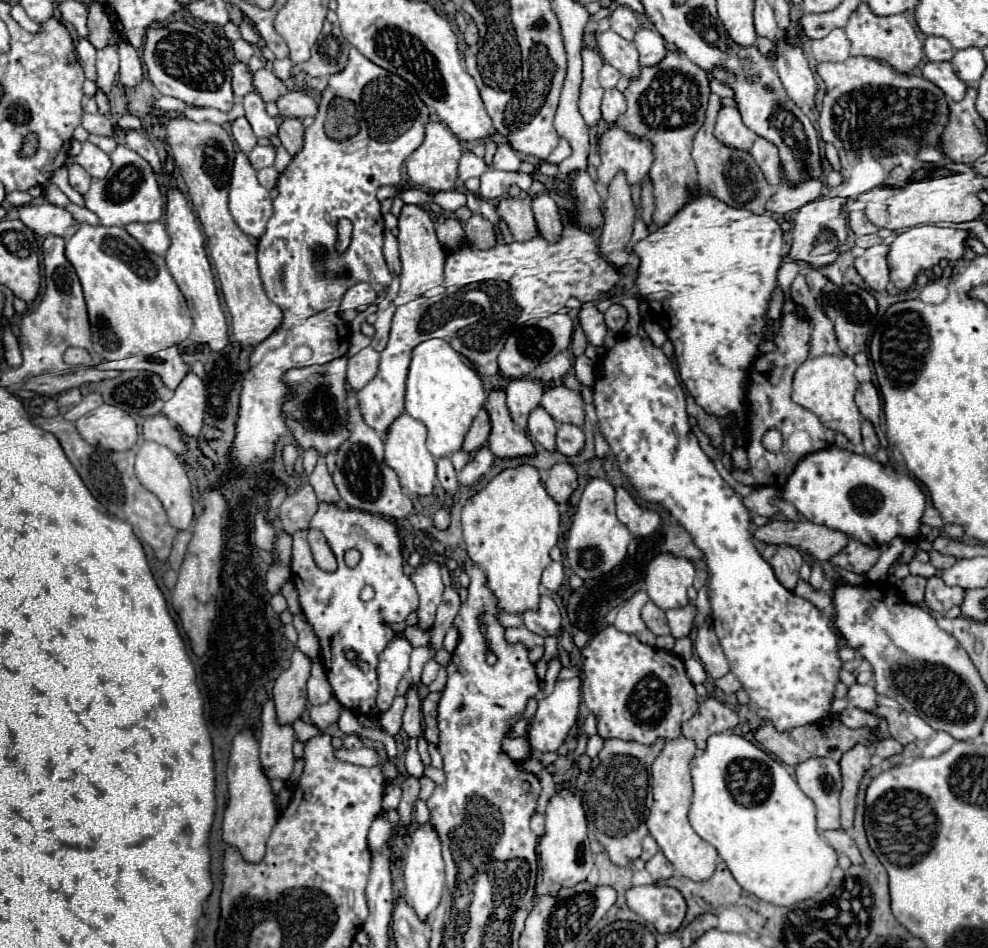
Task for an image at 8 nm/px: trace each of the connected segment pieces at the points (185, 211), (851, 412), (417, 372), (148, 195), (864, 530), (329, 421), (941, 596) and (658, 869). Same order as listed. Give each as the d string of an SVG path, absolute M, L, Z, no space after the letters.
M167 187L165 225L167 225L167 233L171 237L171 245L169 245L167 255L165 255L167 269L173 275L175 283L179 285L181 293L185 295L187 307L189 307L191 317L193 317L193 331L191 331L189 339L195 343L205 343L213 351L221 351L229 343L227 341L227 321L225 321L225 313L223 313L221 303L219 303L213 271L211 271L209 259L205 255L205 247L203 247L205 237L203 237L203 233L195 221L193 211L189 209L185 195L177 187Z
M803 275L795 277L795 281L791 285L791 297L795 303L805 307L805 311L811 319L811 325L813 325L811 351L809 351L807 361L795 371L791 399L797 405L805 407L807 411L815 413L825 427L829 427L833 431L841 431L851 443L857 445L857 443L861 443L861 413L853 401L855 391L859 387L859 383L855 379L855 361L839 349L833 321L825 315L821 299L807 287Z
M427 339L413 349L407 375L405 411L427 427L427 449L435 457L449 457L461 449L475 415L485 403L483 381L477 371L443 339Z
M117 145L117 149L111 153L111 161L113 161L113 167L109 175L105 179L95 179L91 183L91 189L85 195L85 207L91 209L99 217L101 225L107 225L107 227L111 225L123 227L133 221L141 221L141 223L159 221L163 217L165 199L161 195L161 189L151 165L125 145Z
M835 445L803 457L787 479L787 483L781 487L781 495L785 501L793 503L807 521L847 533L849 537L855 537L867 545L887 545L895 535L901 535L903 539L915 537L919 533L921 515L925 509L925 495L911 477L899 475L893 467L889 469L869 459L867 455L857 455Z
M347 355L337 357L325 365L309 365L295 367L283 375L283 383L291 389L281 405L281 415L285 425L289 427L295 443L307 451L315 449L321 455L337 453L339 447L349 439L349 403L345 389L345 371L347 371Z
M929 577L925 587L925 603L931 611L947 613L953 605L961 605L965 599L965 589L947 587L939 577Z
M661 851L647 861L645 869L653 877L653 881L663 881L663 879L669 879L673 875L673 865L667 861L667 857Z

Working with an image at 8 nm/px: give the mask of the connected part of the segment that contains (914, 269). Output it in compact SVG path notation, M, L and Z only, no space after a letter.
M919 225L913 227L905 233L899 233L895 241L889 245L889 271L891 271L891 281L899 289L909 289L919 275L919 271L931 269L937 265L941 259L953 261L961 259L965 253L969 233L963 229L949 229L949 227L939 227L939 225Z

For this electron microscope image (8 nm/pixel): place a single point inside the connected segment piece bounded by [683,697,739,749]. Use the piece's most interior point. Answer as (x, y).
(712, 717)

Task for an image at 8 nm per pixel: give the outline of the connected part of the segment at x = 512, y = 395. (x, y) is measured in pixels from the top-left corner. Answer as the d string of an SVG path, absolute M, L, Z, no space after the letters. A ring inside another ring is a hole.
M511 379L507 385L507 407L519 429L527 427L527 417L541 403L545 387L539 381L531 379Z

